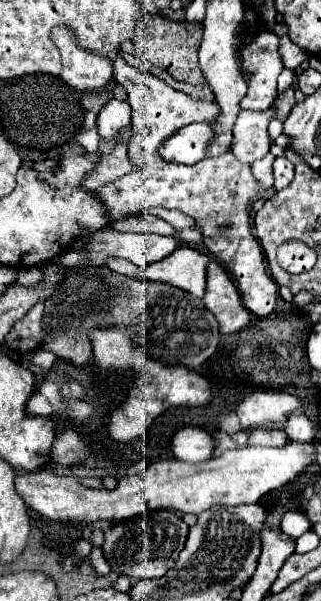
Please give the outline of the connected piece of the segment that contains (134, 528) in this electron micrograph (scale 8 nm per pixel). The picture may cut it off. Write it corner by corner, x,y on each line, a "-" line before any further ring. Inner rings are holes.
156,510
114,524
108,532
104,532
102,548
114,572
126,574
132,578
132,582
138,582
142,578
162,578
168,570
172,570
186,544
186,536
188,526
180,514
172,510

